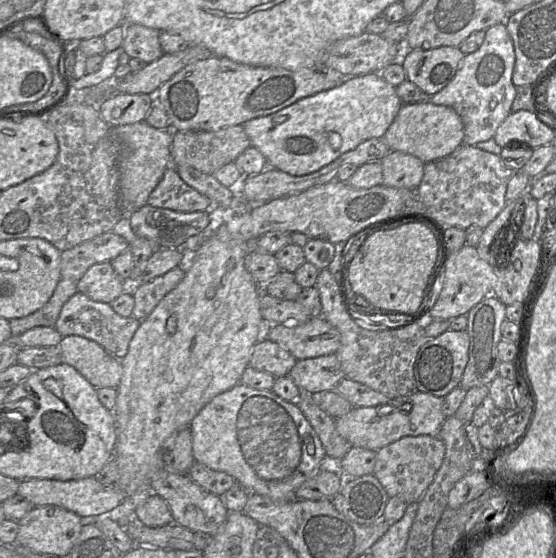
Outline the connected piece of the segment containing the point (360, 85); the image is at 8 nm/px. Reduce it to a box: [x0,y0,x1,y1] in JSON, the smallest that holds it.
[242,73,402,176]

